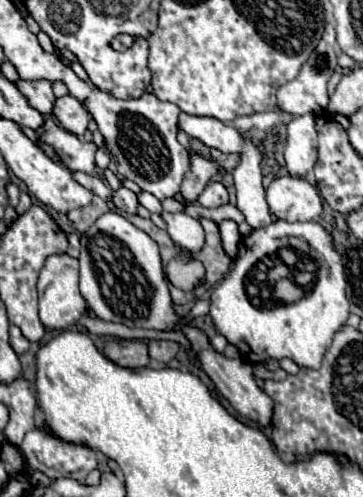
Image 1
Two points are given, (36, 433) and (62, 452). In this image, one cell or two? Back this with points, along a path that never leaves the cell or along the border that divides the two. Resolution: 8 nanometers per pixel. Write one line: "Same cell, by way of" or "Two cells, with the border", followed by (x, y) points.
Same cell, by way of (51, 442)

